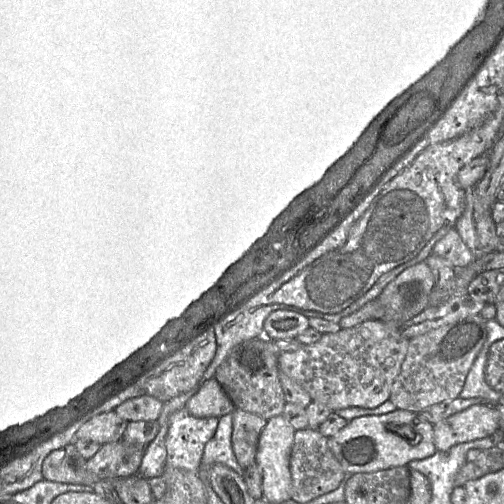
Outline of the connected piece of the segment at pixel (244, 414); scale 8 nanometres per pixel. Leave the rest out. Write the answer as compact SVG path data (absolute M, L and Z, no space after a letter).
M239 408L233 412L232 448L244 469L255 463L259 437L266 424L267 420L257 414Z

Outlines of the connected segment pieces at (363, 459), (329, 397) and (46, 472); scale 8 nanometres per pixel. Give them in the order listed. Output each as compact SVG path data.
M402 409L382 415L357 417L330 437L328 446L344 471L349 474L406 466L412 460L431 457L437 451L434 444L434 426L421 418L419 413Z
M368 320L352 328L322 334L316 343L302 345L296 351L280 353L279 371L302 386L312 401L325 404L333 412L350 407L373 409L389 400L409 340L402 335L402 328L397 324Z
M75 443L47 455L42 464L42 473L48 481L90 487L100 480L88 470L87 460L79 454Z

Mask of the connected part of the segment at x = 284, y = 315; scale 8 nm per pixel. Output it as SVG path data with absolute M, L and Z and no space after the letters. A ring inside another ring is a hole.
M290 310L271 312L264 321L264 336L272 341L293 339L309 328L308 318Z

